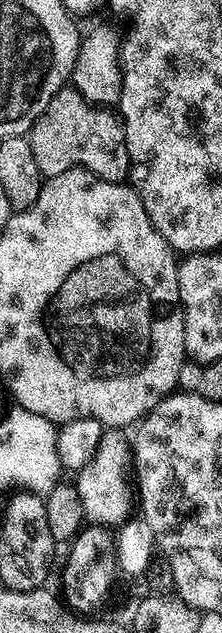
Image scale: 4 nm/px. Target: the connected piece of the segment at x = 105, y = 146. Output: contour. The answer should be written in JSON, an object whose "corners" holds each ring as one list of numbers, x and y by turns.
{"corners":[[74,86,65,87,55,95,43,117,31,129,29,139,33,150,33,158,37,158,37,166,42,170,44,177,47,178,60,176,71,168,84,168,87,172,101,177,102,180,121,184,128,179,131,171,122,119,106,107,90,104]]}

